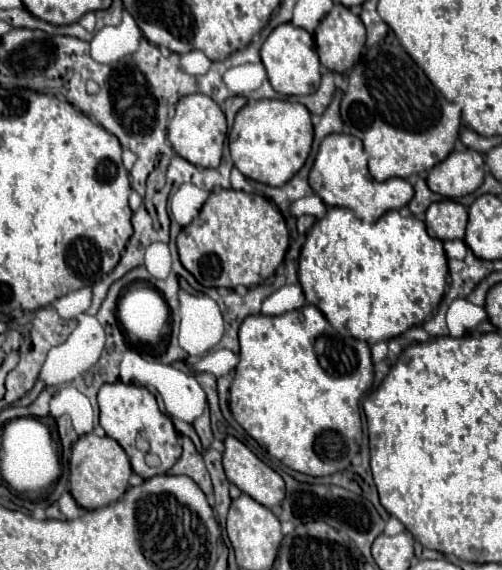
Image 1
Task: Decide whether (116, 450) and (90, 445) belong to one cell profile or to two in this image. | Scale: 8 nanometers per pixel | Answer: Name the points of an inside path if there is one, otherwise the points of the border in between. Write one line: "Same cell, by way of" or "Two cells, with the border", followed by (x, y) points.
Same cell, by way of (103, 452)

